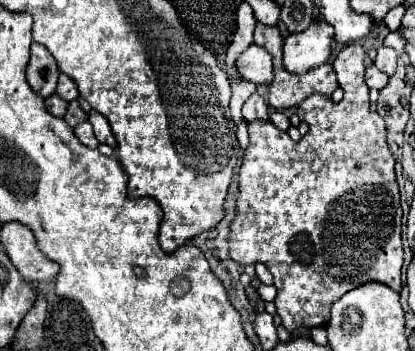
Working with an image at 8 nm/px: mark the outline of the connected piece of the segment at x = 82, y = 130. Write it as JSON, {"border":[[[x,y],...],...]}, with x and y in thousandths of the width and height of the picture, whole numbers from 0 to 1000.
{"border":[[[198,345],[193,356],[183,356],[183,362],[178,362],[178,385],[183,385],[207,419],[217,419],[217,425],[231,425],[231,419],[236,419],[236,396],[231,396],[227,379],[222,379],[217,345]]]}

